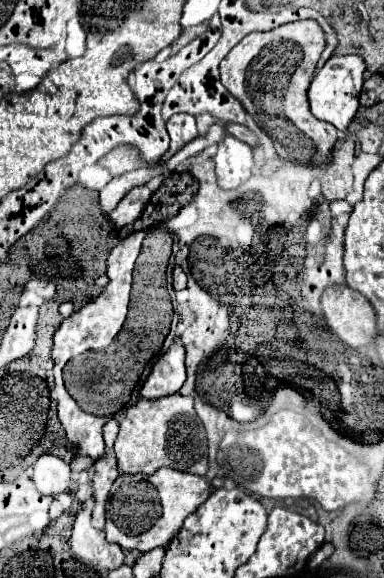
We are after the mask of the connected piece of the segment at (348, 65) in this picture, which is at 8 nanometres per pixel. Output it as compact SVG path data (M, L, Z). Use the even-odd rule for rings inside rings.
M337 54L331 56L325 62L325 66L317 70L307 92L313 116L319 120L331 122L337 130L345 132L359 110L359 92L363 88L363 72L365 72L365 62L361 56L337 56Z

